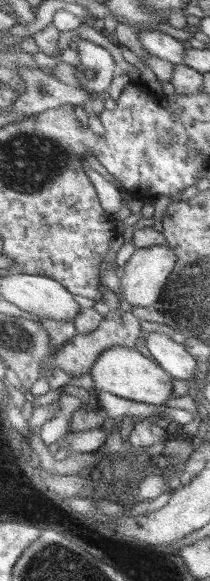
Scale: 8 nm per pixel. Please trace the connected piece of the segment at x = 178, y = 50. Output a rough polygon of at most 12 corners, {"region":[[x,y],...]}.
{"region":[[158,31],[141,32],[148,55],[173,67],[184,62],[186,44]]}

